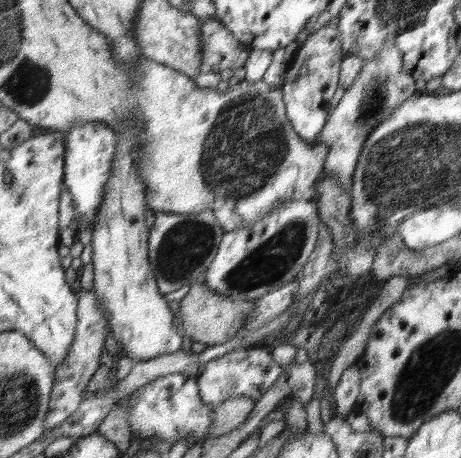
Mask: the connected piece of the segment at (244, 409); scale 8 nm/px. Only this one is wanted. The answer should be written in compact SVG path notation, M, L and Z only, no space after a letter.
M248 396L232 397L215 408L215 427L211 428L211 437L220 438L238 430L248 420L250 399Z

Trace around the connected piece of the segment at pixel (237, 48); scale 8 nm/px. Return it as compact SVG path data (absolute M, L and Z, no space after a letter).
M219 18L203 21L203 70L229 74L232 68L245 68L252 48L243 44Z

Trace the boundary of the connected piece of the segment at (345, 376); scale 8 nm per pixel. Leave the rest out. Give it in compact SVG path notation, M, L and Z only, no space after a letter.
M355 364L344 370L334 393L338 406L336 409L337 415L334 415L334 419L345 421L348 414L352 412L357 404L360 383L361 376Z

